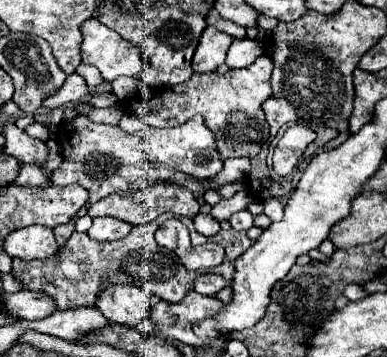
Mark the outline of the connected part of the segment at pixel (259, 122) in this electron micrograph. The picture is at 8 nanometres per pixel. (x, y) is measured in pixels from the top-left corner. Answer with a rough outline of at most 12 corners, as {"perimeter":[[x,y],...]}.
{"perimeter":[[272,60],[194,74],[122,106],[148,126],[202,114],[224,160],[268,140]]}

